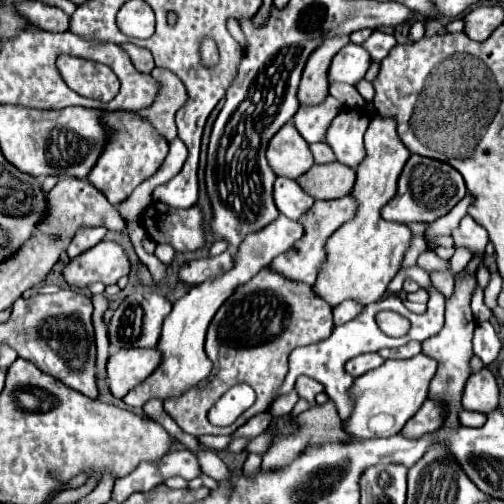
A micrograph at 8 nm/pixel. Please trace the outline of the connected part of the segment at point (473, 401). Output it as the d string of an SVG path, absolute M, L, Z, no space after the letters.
M485 366L479 372L473 372L463 390L463 408L487 414L499 404L499 388L493 372Z

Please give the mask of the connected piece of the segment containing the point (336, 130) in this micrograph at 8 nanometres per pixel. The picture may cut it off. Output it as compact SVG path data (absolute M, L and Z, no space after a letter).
M341 110L327 130L327 144L333 148L337 160L349 168L357 168L365 158L363 134L367 130L369 116L357 110Z

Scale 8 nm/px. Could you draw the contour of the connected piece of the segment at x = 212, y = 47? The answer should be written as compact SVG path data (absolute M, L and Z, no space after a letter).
M211 38L201 40L201 64L207 68L213 68L219 62L219 50L217 44Z

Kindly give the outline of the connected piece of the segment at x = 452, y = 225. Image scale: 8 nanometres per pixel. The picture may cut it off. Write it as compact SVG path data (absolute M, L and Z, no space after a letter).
M467 194L449 214L445 214L443 218L437 218L435 222L427 224L425 236L451 236L451 232L459 226L461 218L467 214L467 208L473 204L473 196Z

